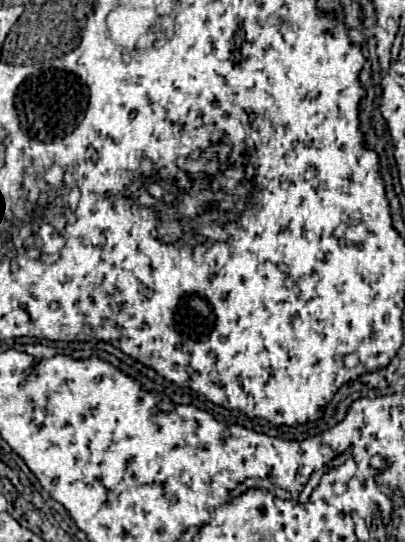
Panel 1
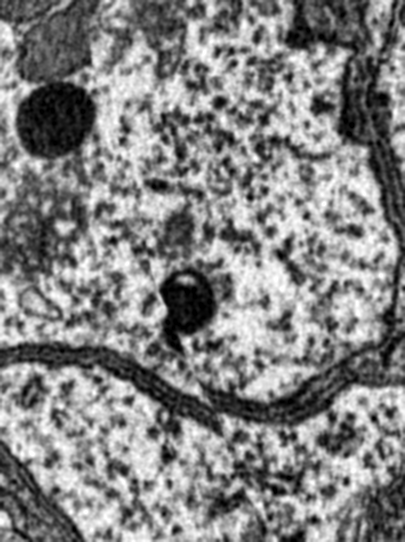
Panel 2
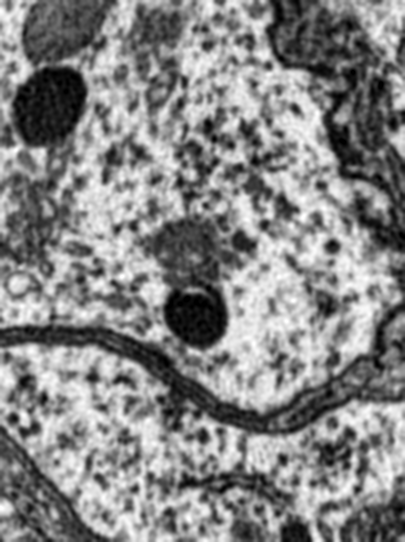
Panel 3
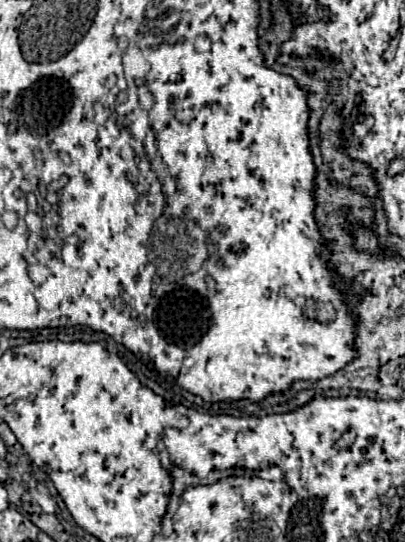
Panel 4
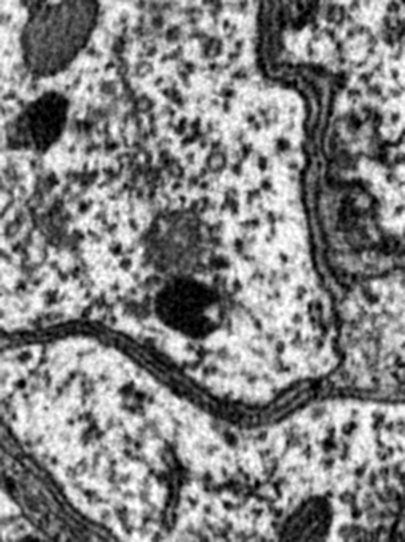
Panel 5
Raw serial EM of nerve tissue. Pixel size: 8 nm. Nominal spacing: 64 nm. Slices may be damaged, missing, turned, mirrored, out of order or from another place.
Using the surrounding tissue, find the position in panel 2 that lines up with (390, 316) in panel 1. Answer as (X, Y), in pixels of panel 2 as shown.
(387, 304)

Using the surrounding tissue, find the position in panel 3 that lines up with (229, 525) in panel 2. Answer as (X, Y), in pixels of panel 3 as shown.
(222, 510)

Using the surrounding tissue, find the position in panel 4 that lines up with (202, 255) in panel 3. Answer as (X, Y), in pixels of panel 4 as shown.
(195, 258)

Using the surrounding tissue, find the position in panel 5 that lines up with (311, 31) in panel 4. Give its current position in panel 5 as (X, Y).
(319, 27)

